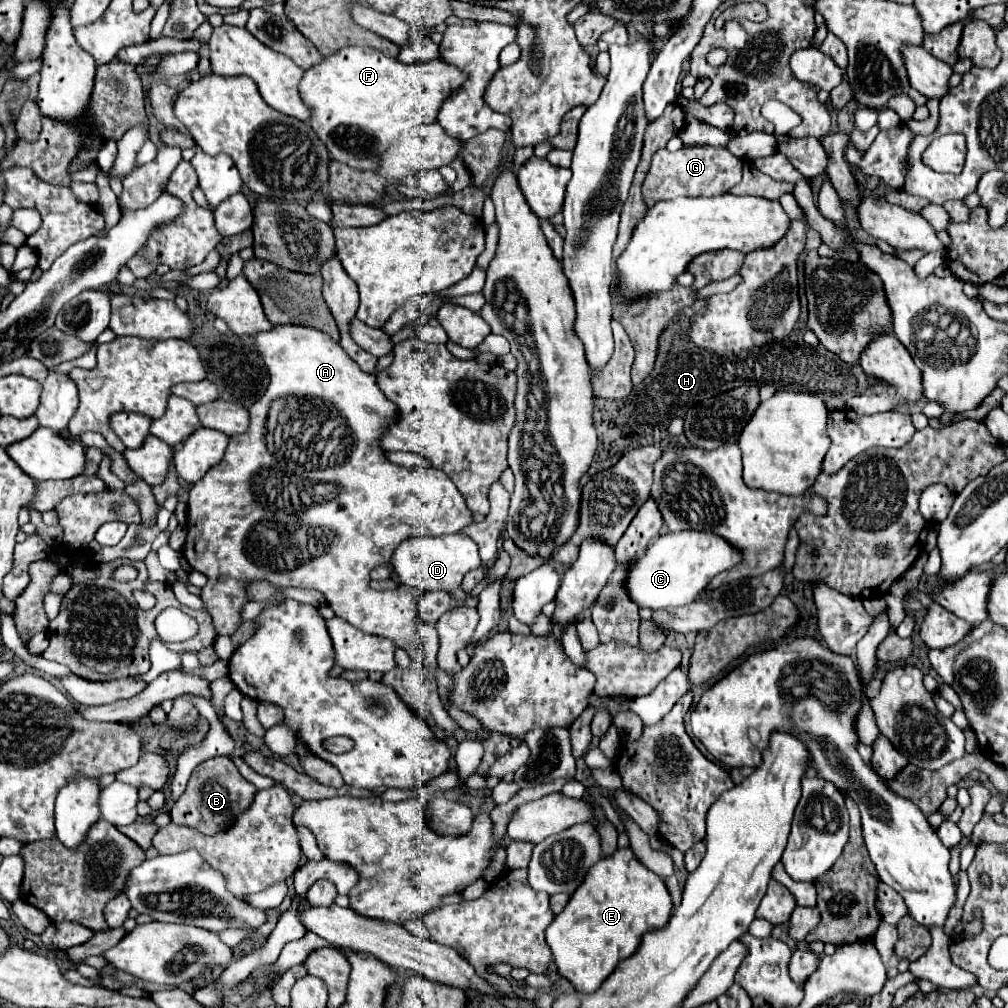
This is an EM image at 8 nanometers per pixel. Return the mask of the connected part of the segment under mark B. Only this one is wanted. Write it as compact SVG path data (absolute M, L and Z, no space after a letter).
M213 757L197 765L193 771L185 793L173 803L171 823L185 825L207 835L225 831L253 803L253 793L257 793L257 789L237 771L229 757Z

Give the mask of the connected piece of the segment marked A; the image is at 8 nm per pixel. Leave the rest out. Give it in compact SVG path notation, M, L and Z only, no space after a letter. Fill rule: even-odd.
M279 325L267 333L257 333L255 345L263 355L263 361L271 375L267 393L249 409L251 425L247 433L233 435L229 439L223 461L211 467L207 475L191 487L187 503L187 541L183 553L187 563L207 577L207 585L201 589L201 599L213 619L215 633L233 635L243 623L241 609L249 601L247 587L253 581L267 581L277 589L315 589L325 595L327 605L331 605L335 615L345 619L353 627L371 635L387 637L397 647L409 649L411 653L419 651L419 647L425 645L423 637L417 633L417 601L421 599L421 591L417 593L417 589L409 586L406 589L406 585L398 586L395 591L373 591L369 587L369 571L381 563L389 563L399 543L413 535L459 533L463 527L471 525L473 519L471 511L465 505L465 499L457 489L451 489L447 495L449 503L445 505L445 483L453 481L443 471L401 467L385 457L379 441L383 433L395 423L397 407L377 387L375 375L363 373L359 365L329 335L309 327ZM283 475L301 477L303 485L307 485L307 491L313 497L313 503L309 507L303 507L301 511L289 511L289 505L281 495ZM261 521L285 523L289 527L323 527L333 533L333 539L325 553L299 563L293 571L289 571L285 563L277 563L275 557L279 557L279 553L271 553L269 525L261 525Z

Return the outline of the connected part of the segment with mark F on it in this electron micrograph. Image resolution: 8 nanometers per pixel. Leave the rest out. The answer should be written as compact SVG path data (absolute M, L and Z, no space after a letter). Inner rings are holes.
M345 47L305 71L299 91L313 109L309 125L327 145L331 159L357 171L379 171L377 161L401 131L437 121L441 101L467 81L465 71L443 59L405 65L371 47ZM383 97L383 99L381 99Z

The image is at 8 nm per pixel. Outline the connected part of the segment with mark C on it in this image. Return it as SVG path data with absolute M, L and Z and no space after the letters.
M663 533L649 545L641 559L633 561L625 587L637 605L653 611L667 605L687 605L709 585L717 573L733 569L739 561L741 555L737 549L713 533Z

